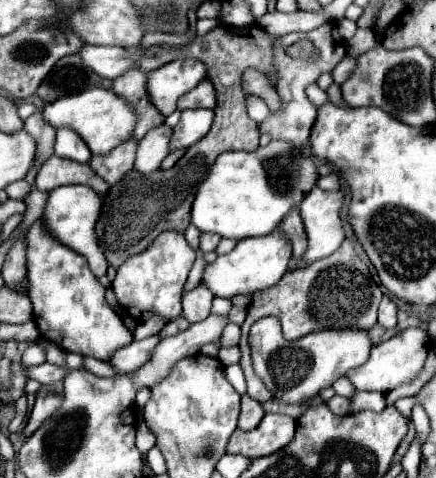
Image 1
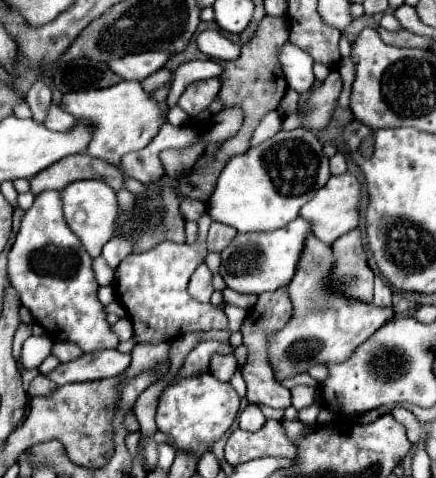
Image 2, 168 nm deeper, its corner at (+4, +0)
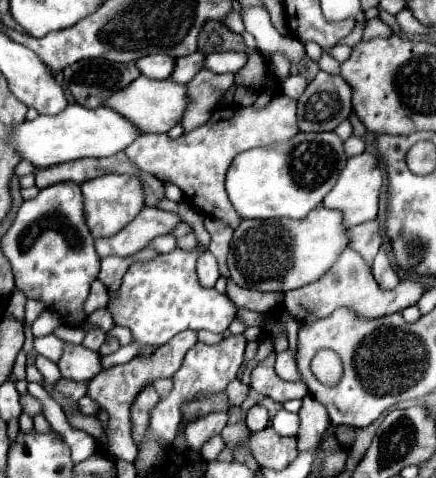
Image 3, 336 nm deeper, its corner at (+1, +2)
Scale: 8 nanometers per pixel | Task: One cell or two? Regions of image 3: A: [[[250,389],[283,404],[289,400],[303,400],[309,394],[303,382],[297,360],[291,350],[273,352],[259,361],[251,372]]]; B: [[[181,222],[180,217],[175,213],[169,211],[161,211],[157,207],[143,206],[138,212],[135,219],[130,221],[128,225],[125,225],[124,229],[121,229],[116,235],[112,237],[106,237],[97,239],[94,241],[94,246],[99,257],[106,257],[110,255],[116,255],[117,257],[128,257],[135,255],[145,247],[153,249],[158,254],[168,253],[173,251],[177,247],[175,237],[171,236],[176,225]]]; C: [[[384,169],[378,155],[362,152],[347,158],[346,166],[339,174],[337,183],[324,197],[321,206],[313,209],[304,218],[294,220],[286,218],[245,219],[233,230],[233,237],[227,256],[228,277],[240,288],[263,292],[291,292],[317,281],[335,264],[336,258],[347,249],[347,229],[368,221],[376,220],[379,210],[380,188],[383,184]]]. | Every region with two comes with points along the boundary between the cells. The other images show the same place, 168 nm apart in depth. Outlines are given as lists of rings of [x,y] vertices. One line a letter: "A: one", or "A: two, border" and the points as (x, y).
A: two, border (276, 353), (274, 355), (274, 371), (286, 380), (302, 382)
B: two, border (170, 234), (166, 233), (154, 237), (146, 246)
C: two, border (321, 206), (337, 210), (341, 214), (342, 225), (346, 229)

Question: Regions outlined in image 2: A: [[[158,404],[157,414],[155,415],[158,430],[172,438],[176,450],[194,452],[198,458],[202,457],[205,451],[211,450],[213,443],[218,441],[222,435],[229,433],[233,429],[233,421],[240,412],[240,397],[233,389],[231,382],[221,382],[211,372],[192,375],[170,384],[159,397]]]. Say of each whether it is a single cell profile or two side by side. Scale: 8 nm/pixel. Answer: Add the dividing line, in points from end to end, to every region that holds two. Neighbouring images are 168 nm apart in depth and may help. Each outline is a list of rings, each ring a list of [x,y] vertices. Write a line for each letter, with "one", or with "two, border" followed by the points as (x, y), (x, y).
A: one

